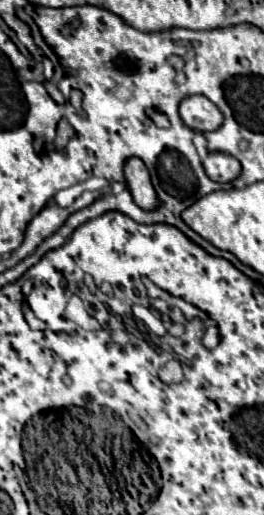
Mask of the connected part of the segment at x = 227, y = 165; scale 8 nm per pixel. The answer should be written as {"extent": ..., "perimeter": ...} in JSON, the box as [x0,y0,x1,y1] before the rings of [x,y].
{"extent":[203,152,241,182],"perimeter":[[[211,152],[203,160],[203,168],[215,182],[233,182],[241,174],[241,164],[233,156],[223,152]]]}

